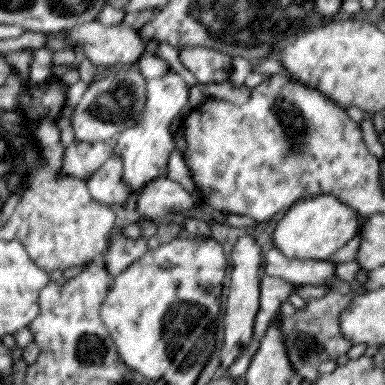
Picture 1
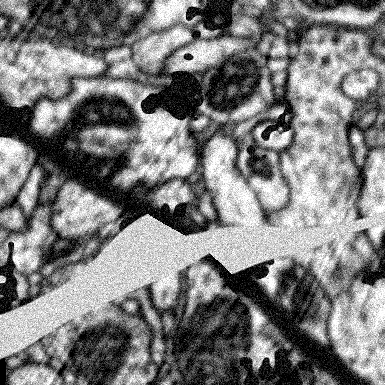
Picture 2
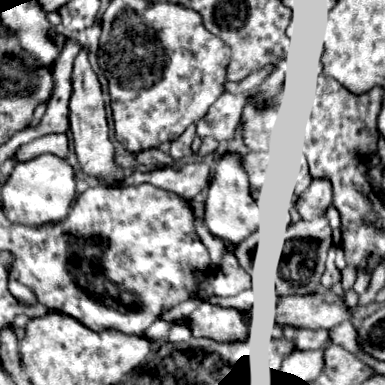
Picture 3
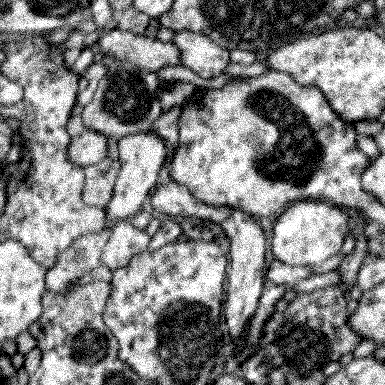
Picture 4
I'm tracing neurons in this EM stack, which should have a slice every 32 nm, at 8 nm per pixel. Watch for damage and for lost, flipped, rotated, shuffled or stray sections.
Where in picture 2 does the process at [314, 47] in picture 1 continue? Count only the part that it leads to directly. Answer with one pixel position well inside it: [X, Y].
[3, 79]

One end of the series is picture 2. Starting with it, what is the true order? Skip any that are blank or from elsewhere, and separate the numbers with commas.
2, 4, 3, 1

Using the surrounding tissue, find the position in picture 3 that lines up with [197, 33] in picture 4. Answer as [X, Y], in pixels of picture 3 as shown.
[230, 345]

